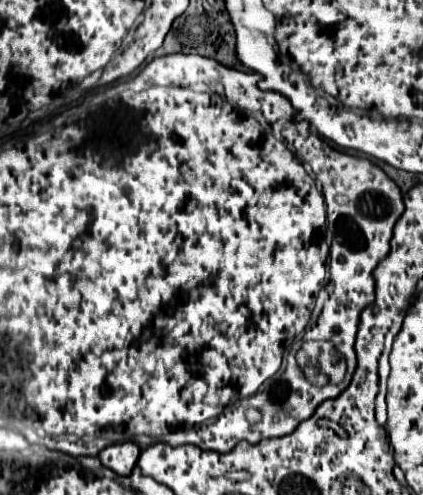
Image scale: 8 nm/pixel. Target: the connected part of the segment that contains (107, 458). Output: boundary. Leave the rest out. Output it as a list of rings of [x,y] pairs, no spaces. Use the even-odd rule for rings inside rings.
[[[123,442],[123,444],[113,444],[107,446],[101,454],[99,460],[103,466],[111,468],[119,476],[129,476],[137,458],[139,458],[141,448],[135,442]]]

